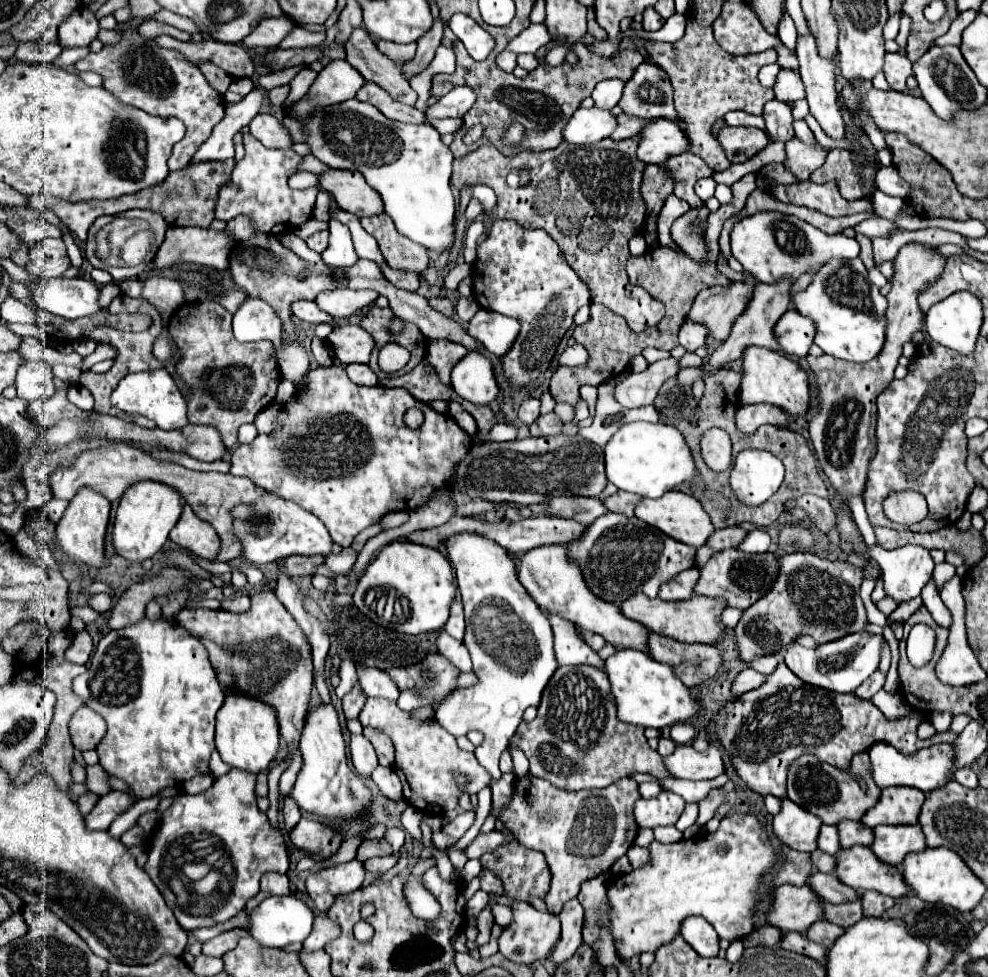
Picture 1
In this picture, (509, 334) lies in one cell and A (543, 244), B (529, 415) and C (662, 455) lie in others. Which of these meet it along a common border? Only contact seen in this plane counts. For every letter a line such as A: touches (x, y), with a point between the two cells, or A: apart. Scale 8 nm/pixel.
A: touches (506, 316)
B: apart
C: apart

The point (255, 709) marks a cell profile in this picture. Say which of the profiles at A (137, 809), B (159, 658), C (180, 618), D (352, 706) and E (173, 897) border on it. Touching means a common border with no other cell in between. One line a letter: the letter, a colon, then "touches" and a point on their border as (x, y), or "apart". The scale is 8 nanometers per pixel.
A: apart
B: touches (215, 721)
C: touches (260, 701)
D: apart
E: touches (244, 771)

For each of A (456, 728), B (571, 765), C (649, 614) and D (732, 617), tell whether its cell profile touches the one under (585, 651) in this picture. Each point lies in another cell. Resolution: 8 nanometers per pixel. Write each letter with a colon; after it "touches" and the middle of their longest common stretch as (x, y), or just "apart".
A: touches (551, 635)
B: touches (583, 664)
C: apart
D: apart

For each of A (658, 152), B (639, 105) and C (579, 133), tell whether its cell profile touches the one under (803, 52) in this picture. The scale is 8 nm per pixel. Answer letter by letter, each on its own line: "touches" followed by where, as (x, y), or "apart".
A: apart
B: apart
C: apart

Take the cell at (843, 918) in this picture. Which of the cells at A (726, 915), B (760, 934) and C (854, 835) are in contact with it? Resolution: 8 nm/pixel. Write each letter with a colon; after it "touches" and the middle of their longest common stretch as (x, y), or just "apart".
A: apart
B: apart
C: apart

